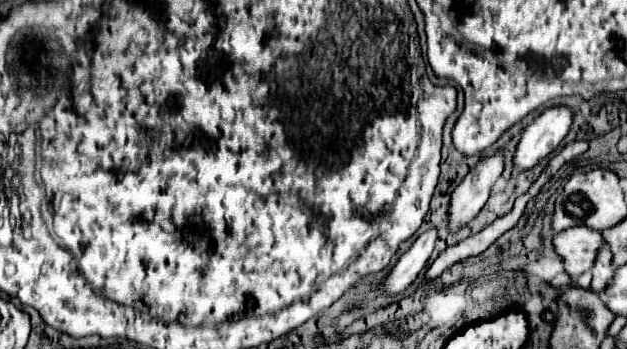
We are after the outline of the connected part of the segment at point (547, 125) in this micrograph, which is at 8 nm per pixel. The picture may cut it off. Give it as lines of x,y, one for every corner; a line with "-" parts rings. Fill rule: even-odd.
552,106
544,110
534,124
530,124
516,148
514,166
530,170
538,160
550,156
566,138
572,126
574,112
568,106

